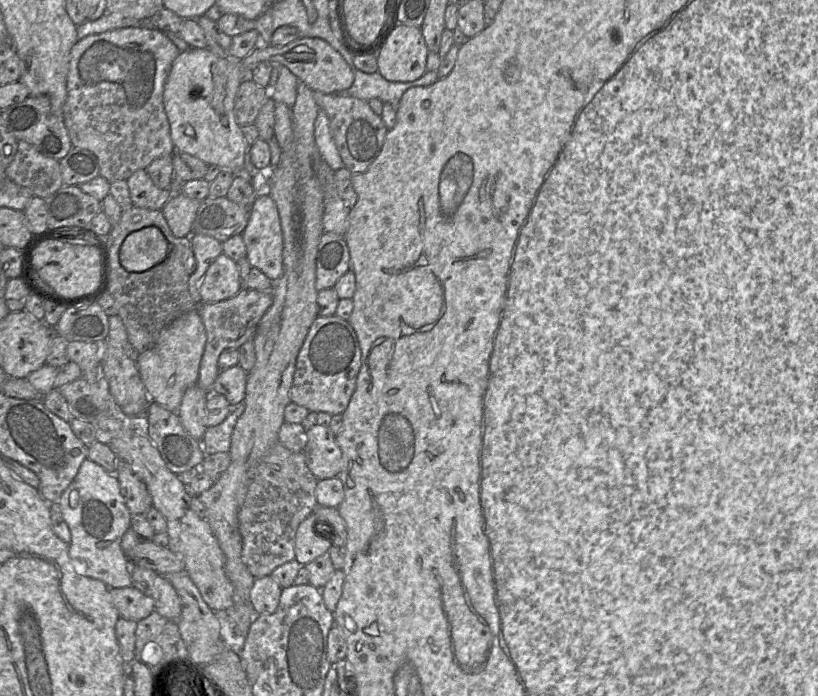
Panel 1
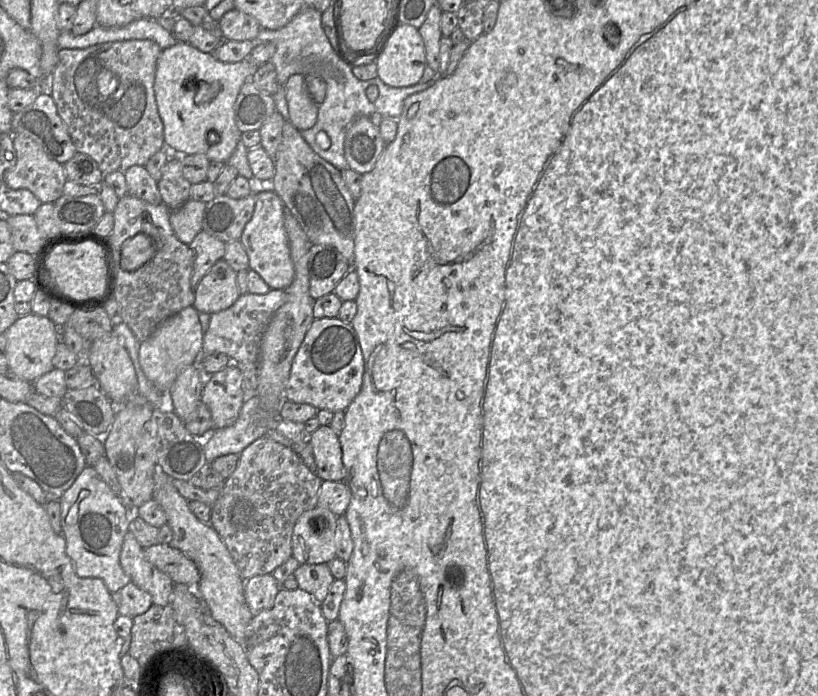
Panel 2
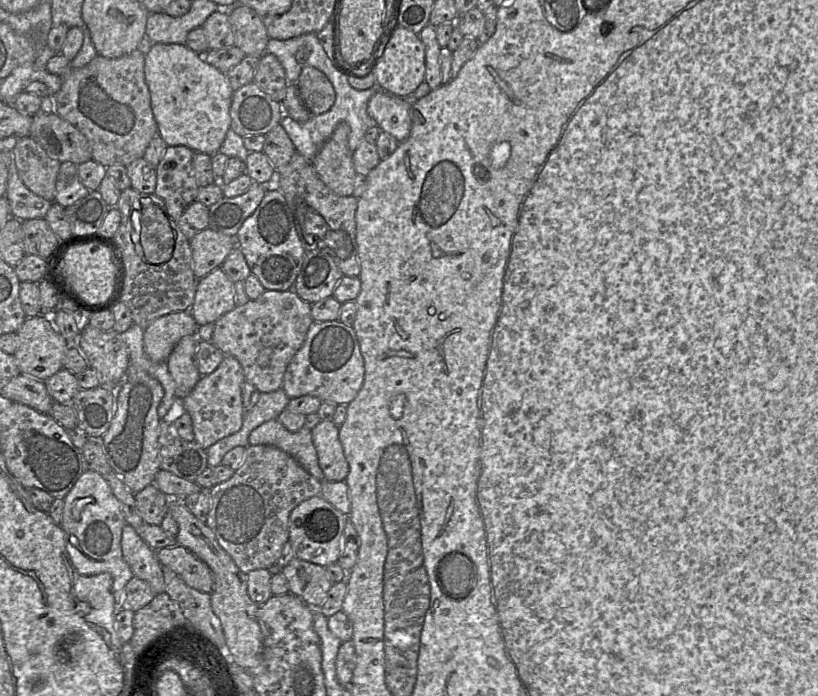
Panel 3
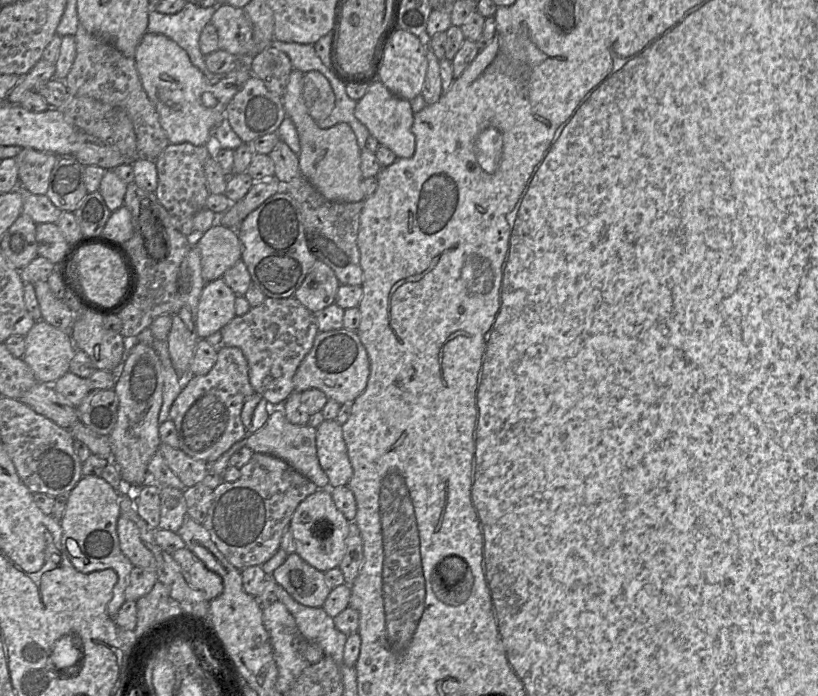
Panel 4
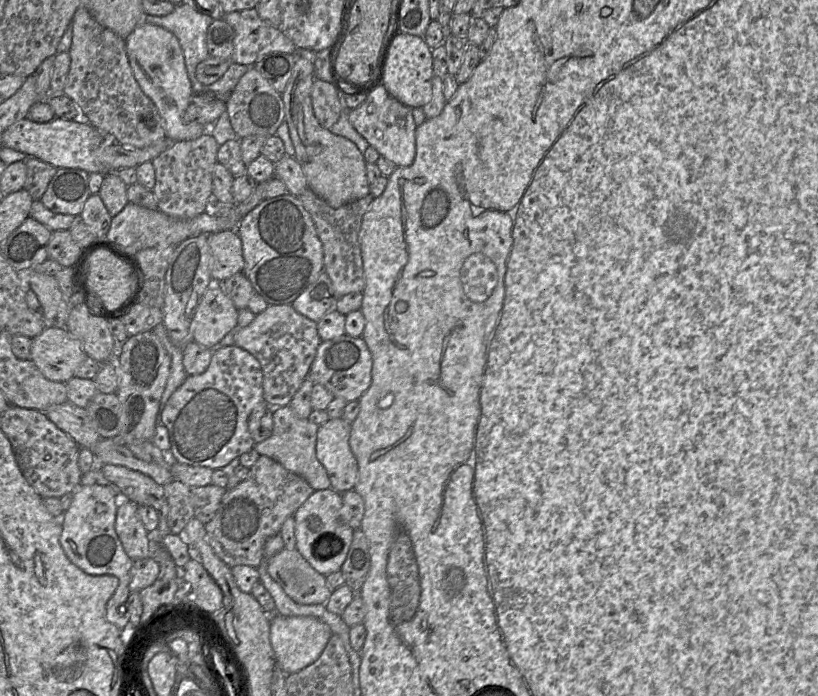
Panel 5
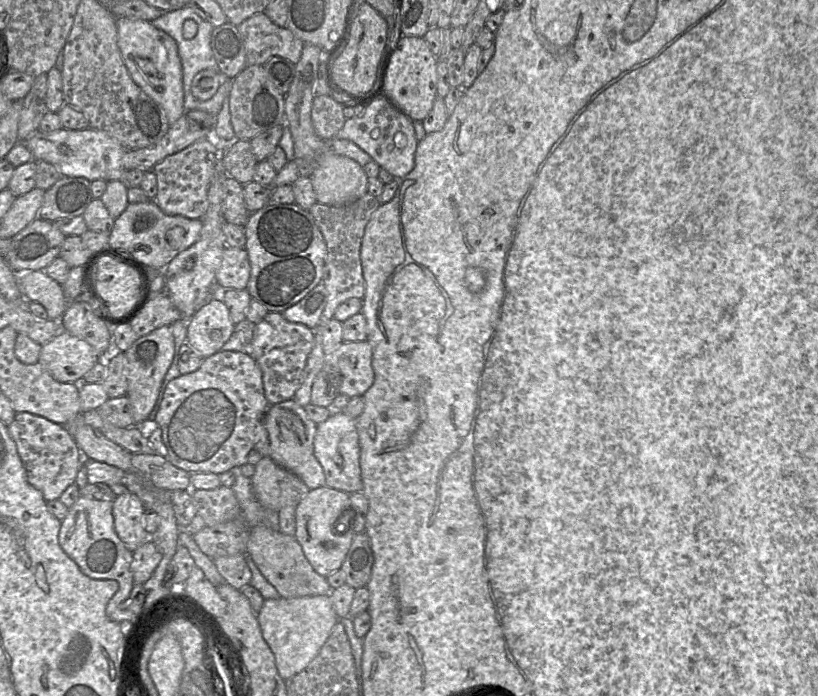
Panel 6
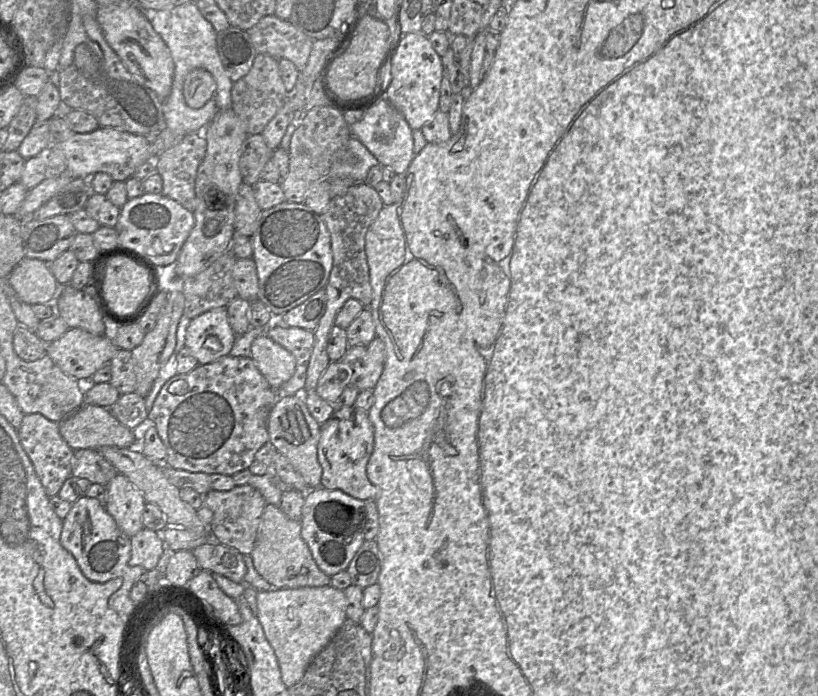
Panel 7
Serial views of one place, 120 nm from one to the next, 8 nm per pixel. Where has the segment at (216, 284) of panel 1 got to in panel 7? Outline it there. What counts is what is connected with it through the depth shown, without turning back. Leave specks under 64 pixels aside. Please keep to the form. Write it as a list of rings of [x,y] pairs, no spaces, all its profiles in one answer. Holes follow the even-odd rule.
[[[219,307],[191,319],[185,346],[200,365],[205,365],[228,355],[236,336],[228,322],[226,307]]]

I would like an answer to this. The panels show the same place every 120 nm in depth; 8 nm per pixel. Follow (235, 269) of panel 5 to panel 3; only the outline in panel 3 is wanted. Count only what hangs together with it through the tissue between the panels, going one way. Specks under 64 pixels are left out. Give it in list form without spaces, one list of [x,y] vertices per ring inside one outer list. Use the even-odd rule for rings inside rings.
[[[206,228],[190,240],[190,246],[193,272],[197,279],[201,279],[212,270],[221,267],[226,257],[237,246],[236,236],[231,237],[211,228]]]

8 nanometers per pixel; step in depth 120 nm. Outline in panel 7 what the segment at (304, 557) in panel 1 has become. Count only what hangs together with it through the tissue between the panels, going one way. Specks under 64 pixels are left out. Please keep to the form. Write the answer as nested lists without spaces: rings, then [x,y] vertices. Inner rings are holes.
[[[318,487],[305,493],[300,518],[301,536],[318,568],[329,577],[346,570],[365,541],[364,512],[364,500],[353,498],[341,490]]]

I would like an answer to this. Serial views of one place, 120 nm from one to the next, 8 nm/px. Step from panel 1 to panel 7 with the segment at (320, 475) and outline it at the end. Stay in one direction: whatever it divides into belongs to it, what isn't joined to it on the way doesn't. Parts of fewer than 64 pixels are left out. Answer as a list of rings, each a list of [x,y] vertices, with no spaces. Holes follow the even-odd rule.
[[[354,406],[335,410],[320,428],[317,456],[322,468],[321,487],[341,490],[359,500],[376,500],[379,489],[369,481],[366,473],[373,448],[374,429],[366,411]]]

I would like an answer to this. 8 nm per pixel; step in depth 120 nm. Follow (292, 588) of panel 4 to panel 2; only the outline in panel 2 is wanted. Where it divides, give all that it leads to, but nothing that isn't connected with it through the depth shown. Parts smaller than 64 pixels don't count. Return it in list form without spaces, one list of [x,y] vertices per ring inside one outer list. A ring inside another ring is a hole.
[[[327,563],[300,564],[293,576],[297,580],[298,588],[309,593],[318,604],[324,601],[335,579]]]

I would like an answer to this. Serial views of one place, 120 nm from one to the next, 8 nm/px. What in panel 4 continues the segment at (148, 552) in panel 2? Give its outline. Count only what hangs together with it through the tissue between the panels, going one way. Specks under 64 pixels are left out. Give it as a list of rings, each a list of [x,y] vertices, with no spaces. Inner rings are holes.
[[[188,548],[175,551],[172,557],[179,564],[187,584],[202,592],[209,602],[223,592],[221,577],[209,570]]]

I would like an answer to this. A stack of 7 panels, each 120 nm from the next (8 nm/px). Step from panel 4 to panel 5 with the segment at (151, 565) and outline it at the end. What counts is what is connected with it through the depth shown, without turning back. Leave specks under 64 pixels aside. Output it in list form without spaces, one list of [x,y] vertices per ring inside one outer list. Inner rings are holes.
[[[124,499],[117,501],[115,530],[124,551],[132,560],[155,558],[157,539],[153,539],[138,516],[139,505]]]

